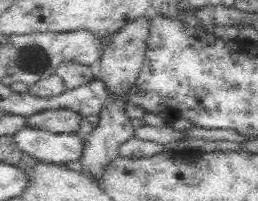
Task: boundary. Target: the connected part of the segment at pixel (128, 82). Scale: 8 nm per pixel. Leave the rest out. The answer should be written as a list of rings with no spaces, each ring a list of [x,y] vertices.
[[[141,16],[141,18],[135,18],[116,30],[111,35],[107,49],[96,64],[96,79],[100,80],[105,87],[106,97],[98,112],[99,123],[94,126],[88,136],[85,136],[86,146],[80,162],[81,172],[89,178],[97,178],[102,168],[114,157],[119,156],[119,146],[123,142],[127,142],[129,138],[135,137],[135,127],[125,114],[125,106],[130,103],[129,90],[135,86],[142,62],[146,58],[147,40],[149,40],[149,28],[151,28],[152,20]]]

